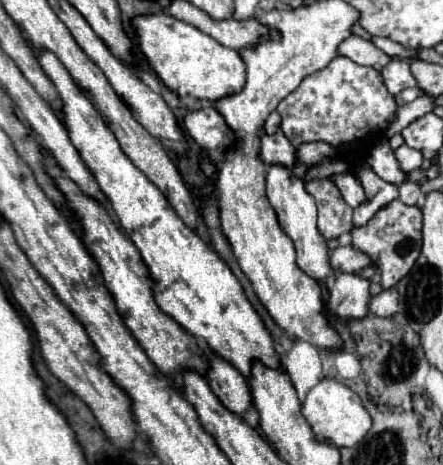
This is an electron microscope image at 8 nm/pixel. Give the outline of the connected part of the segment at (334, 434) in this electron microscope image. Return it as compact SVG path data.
M329 377L321 379L321 383L317 383L307 393L307 397L301 405L301 415L311 425L313 433L315 433L315 439L327 441L335 447L353 447L353 445L357 445L371 427L371 417L369 417L367 409L361 405L359 395L353 393L343 383L335 383L335 379L329 379Z

